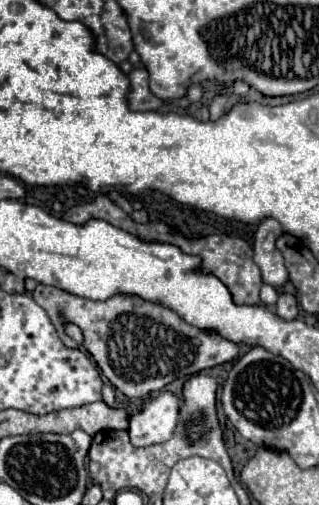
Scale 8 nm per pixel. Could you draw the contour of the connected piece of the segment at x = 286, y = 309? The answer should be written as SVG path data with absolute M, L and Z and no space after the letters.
M283 293L283 295L279 295L279 301L277 301L277 315L281 317L281 319L285 319L285 321L291 321L291 319L295 319L297 317L297 299L293 297L293 295L287 295L287 293Z

